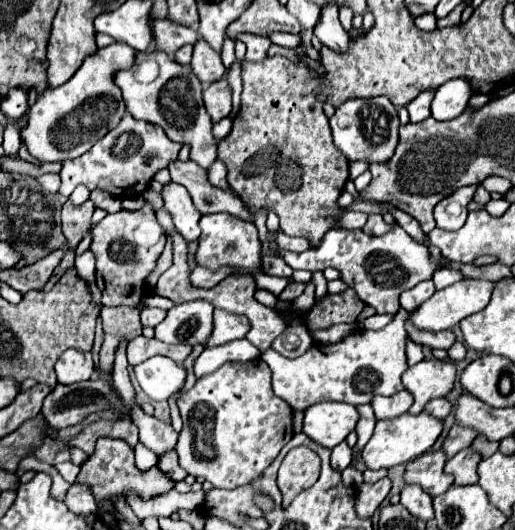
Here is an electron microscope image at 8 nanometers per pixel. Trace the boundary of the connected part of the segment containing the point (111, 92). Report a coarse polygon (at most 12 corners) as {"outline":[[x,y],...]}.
{"outline":[[112,43],[32,103],[20,133],[42,163],[74,159],[126,113]]}

